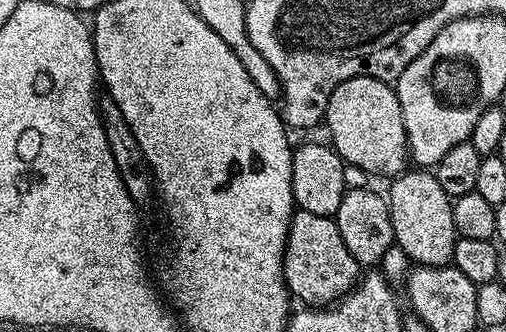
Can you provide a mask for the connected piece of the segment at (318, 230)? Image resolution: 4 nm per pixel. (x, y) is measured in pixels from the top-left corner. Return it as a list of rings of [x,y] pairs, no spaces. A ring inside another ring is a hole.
[[[294,211],[285,243],[283,274],[285,287],[305,306],[324,306],[340,300],[355,287],[362,275],[362,265],[347,250],[336,219],[323,214]]]

